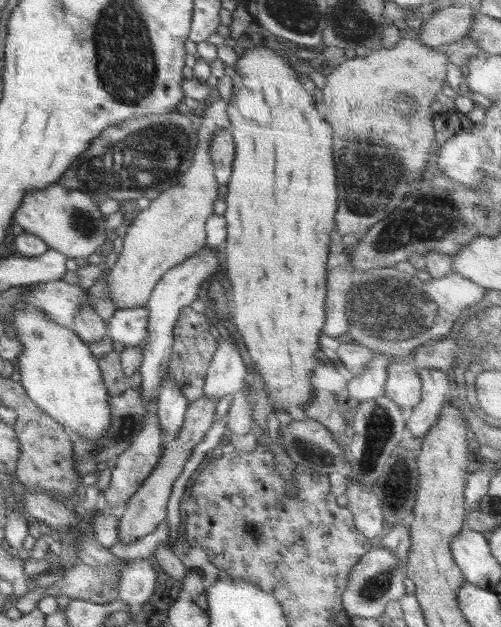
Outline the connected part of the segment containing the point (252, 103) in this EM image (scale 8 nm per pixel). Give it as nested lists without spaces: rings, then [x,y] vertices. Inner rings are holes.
[[[265,46],[248,48],[244,54],[240,55],[237,64],[234,66],[236,74],[232,78],[232,94],[228,101],[228,118],[230,121],[230,131],[235,142],[235,156],[233,160],[232,172],[227,187],[228,192],[225,197],[224,217],[227,223],[227,238],[225,246],[222,248],[226,252],[226,276],[232,286],[232,300],[234,300],[234,316],[230,327],[235,335],[239,336],[248,350],[248,356],[252,360],[253,368],[268,392],[268,402],[274,406],[274,412],[288,412],[288,408],[304,408],[314,396],[314,386],[310,379],[314,372],[314,366],[321,364],[318,359],[320,350],[320,334],[326,322],[326,262],[331,240],[330,234],[334,234],[334,216],[336,214],[336,176],[334,176],[334,162],[332,162],[332,130],[330,126],[320,118],[320,114],[314,108],[312,96],[302,88],[302,84],[296,80],[296,70],[290,66],[290,62],[282,56],[282,51]]]

